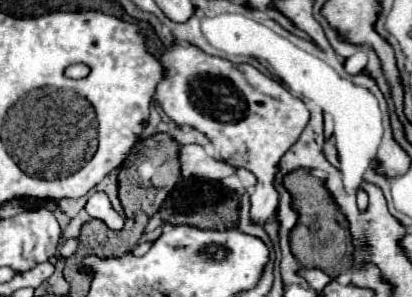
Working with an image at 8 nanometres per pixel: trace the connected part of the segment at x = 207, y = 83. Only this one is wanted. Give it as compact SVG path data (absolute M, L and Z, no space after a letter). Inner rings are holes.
M174 43L174 49L166 51L160 61L166 71L154 97L160 101L164 113L176 123L190 125L208 135L216 159L244 167L256 175L258 185L252 193L250 215L256 223L266 223L278 209L276 175L280 171L280 159L298 141L310 119L304 101L290 95L278 81L252 65L234 65L194 45L182 47Z

